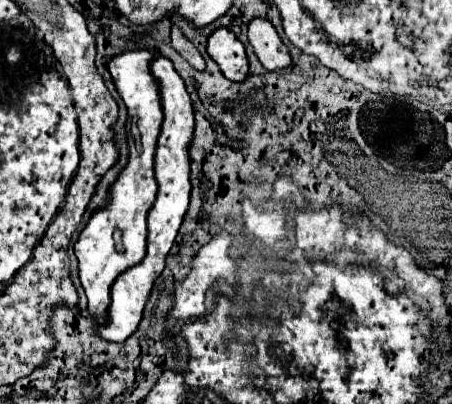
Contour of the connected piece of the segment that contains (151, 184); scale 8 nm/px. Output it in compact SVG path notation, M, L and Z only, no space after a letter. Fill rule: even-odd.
M135 49L135 51L119 53L117 57L113 57L113 63L107 65L129 113L129 119L125 123L129 161L121 169L115 183L109 187L107 205L91 215L89 223L79 235L79 241L75 243L75 255L79 259L79 279L89 299L89 313L95 317L95 321L105 321L105 311L109 307L109 287L115 281L115 277L125 269L137 265L145 257L147 211L153 207L157 195L157 181L153 175L153 155L155 155L155 143L163 121L159 89L149 71L151 59L153 55L147 49ZM115 227L119 227L123 233L121 251L117 249L117 243L113 239Z

